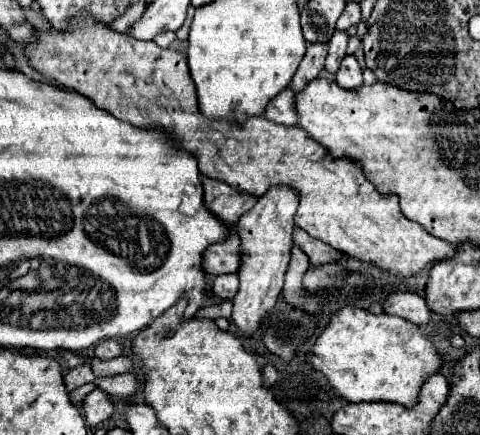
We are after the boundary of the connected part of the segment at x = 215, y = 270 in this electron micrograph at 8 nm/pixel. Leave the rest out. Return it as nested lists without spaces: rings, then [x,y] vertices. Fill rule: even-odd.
[[[232,233],[224,243],[212,245],[204,253],[204,267],[212,275],[222,273],[238,273],[242,263],[242,251],[240,251],[240,237]]]

